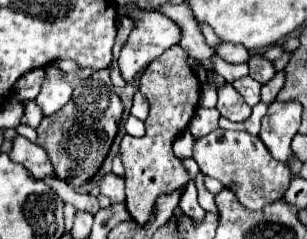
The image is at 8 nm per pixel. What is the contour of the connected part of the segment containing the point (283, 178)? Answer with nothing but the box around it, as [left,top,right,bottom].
[193,129,291,211]

